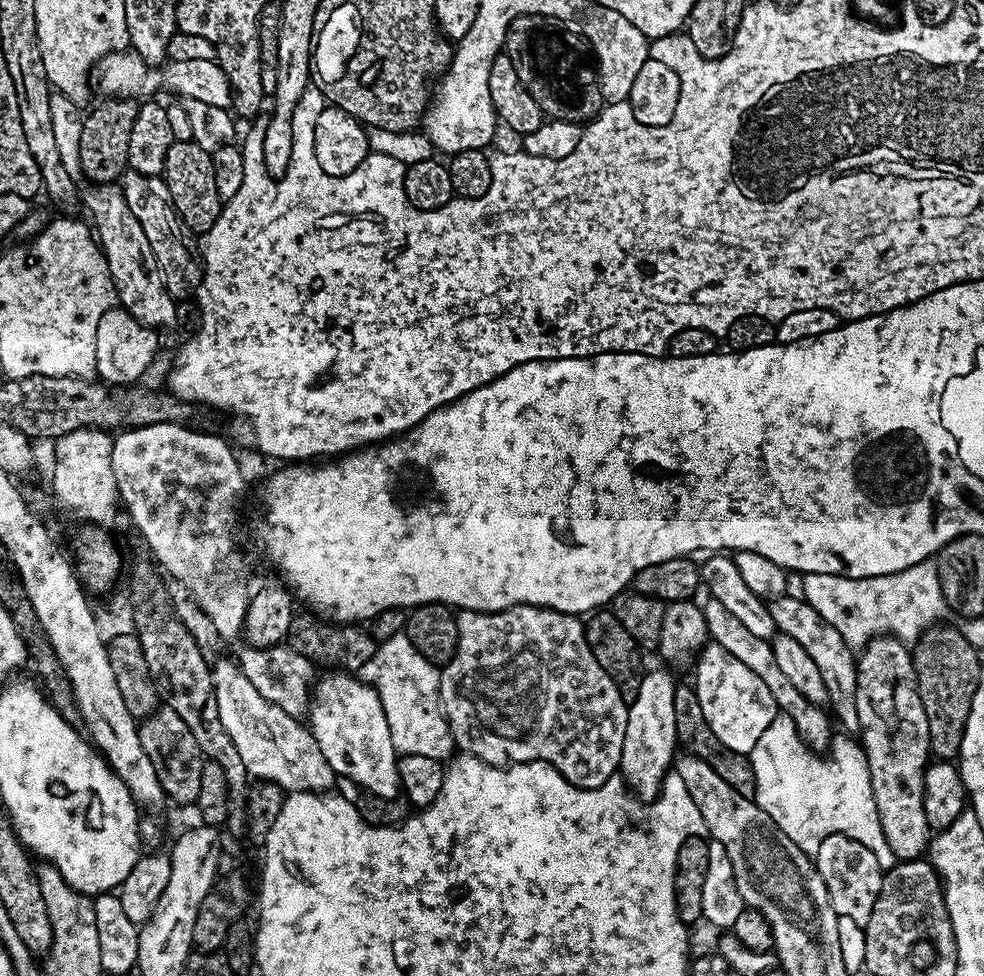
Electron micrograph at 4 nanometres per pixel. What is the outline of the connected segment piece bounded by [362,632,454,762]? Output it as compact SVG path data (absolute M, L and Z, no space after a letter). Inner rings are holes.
M403 632L394 634L394 638L389 640L379 641L374 658L370 658L370 662L366 662L362 670L364 683L371 684L382 702L382 710L386 710L390 738L394 738L394 746L400 756L421 756L444 762L453 755L452 735L448 729L448 720L444 717L444 710L440 706L440 673L441 669L437 665L431 664L429 660L422 658L422 654L418 654L414 642L410 642L410 638Z

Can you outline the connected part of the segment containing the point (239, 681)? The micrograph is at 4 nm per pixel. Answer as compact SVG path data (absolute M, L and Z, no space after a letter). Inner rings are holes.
M235 659L220 660L211 665L212 681L218 698L218 718L236 745L236 749L251 777L274 782L287 793L328 792L336 775L310 728L297 717L286 714L282 706L271 704L254 690L250 678L242 674Z

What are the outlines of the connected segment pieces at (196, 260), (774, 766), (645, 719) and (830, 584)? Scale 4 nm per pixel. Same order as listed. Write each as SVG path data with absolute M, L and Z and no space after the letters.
M128 170L120 177L118 183L126 198L126 206L130 206L130 214L138 218L138 226L142 226L142 231L146 233L150 242L150 250L154 250L154 258L164 275L164 288L172 295L173 300L183 302L187 296L191 297L195 293L204 277L197 237L176 213L170 190L160 176L147 176Z
M778 714L774 722L766 726L762 738L758 738L750 753L756 779L756 805L766 810L766 814L770 814L782 834L786 834L786 838L790 838L790 842L794 842L794 846L798 846L803 852L815 854L818 846L822 846L822 842L830 834L842 834L846 838L854 838L854 842L862 842L862 846L866 846L866 850L870 850L870 854L878 858L881 869L893 868L898 861L882 834L882 824L878 822L878 808L874 802L874 790L870 786L870 770L863 747L851 735L836 734L832 737L831 752L832 757L823 760L820 757L823 755L817 754L804 743L790 717Z
M667 667L664 668L656 668L653 672L645 671L635 698L628 704L626 734L622 742L622 758L618 769L629 789L645 802L656 799L660 785L678 755L674 722L674 690L678 680L667 672Z
M923 560L906 570L894 574L882 574L870 578L846 578L834 574L803 573L803 599L808 605L842 638L853 650L863 649L864 645L878 636L895 636L898 640L915 642L927 628L941 619L946 612L944 595L938 582L936 565L932 560Z

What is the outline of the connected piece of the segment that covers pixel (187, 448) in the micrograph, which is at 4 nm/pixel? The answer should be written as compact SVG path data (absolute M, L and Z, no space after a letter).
M182 424L128 428L113 439L112 465L119 503L128 507L133 526L140 531L149 550L156 552L155 563L178 583L184 584L185 590L196 599L197 606L208 615L213 630L222 639L239 641L244 631L250 588L244 585L244 560L236 549L236 523L240 520L244 476L232 453L233 445L229 444L220 436L195 432L192 426Z

